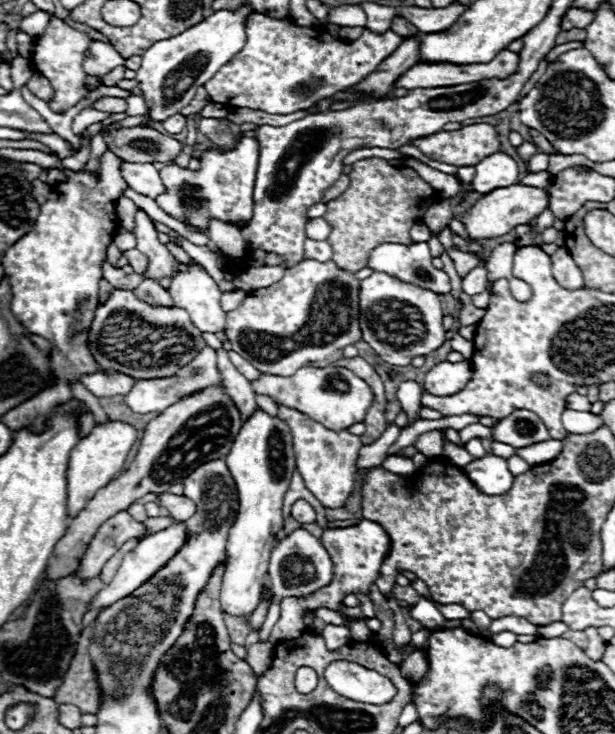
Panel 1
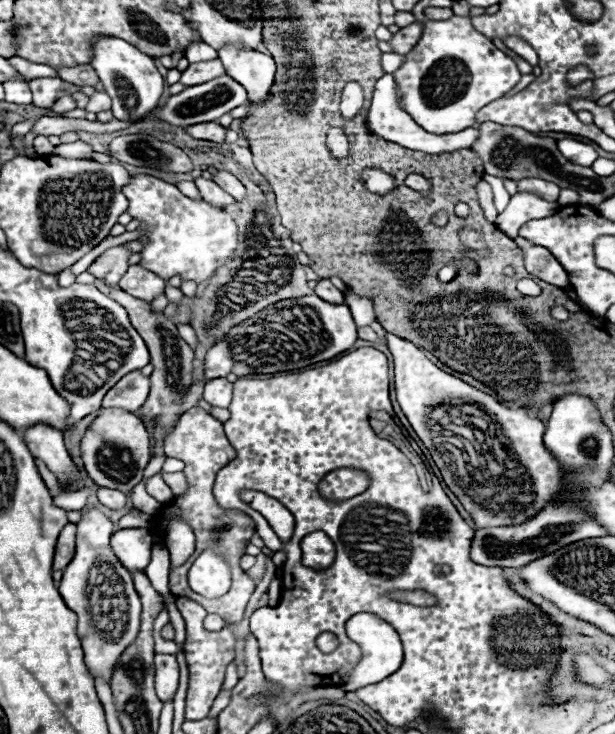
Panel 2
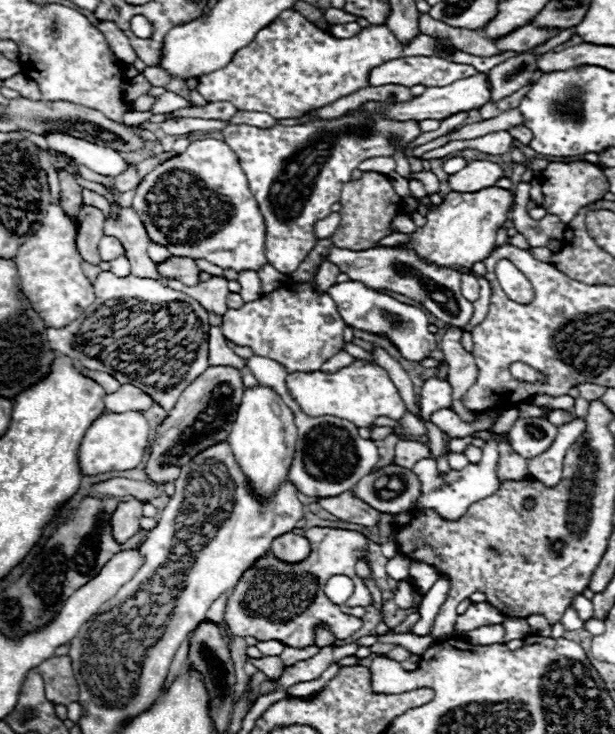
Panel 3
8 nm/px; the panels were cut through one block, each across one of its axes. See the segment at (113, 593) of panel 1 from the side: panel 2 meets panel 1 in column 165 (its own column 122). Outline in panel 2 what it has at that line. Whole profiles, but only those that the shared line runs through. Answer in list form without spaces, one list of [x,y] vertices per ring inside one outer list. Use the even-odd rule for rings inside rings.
[[[122,528],[112,534],[110,546],[128,572],[144,572],[150,564],[154,538],[148,528]]]

